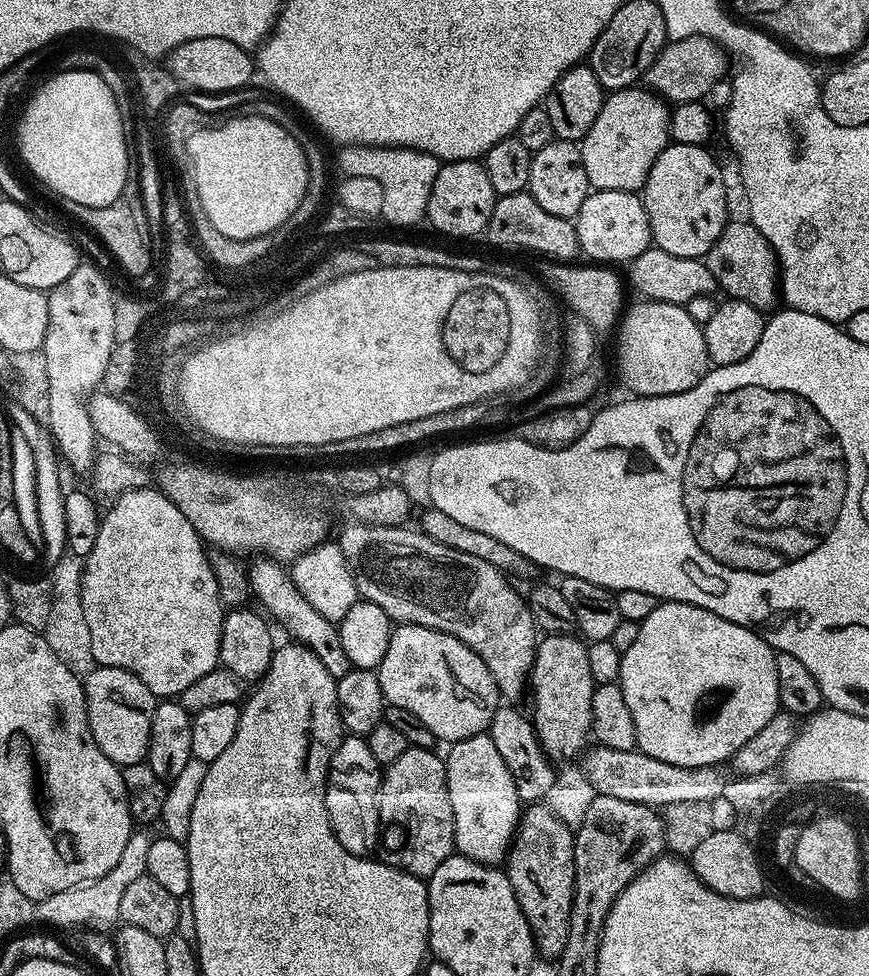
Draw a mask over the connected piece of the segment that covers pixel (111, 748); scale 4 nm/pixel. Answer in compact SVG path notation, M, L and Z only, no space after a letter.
M96 666L83 677L84 701L90 734L98 742L98 750L118 765L143 764L150 742L150 718L158 697L134 674L114 666Z

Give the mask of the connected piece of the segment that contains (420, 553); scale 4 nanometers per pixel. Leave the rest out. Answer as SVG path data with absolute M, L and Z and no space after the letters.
M351 523L341 530L338 543L359 599L382 606L397 625L417 624L458 638L458 642L470 646L470 650L486 662L505 701L516 702L523 692L525 695L536 657L538 629L525 597L512 589L512 582L505 573L490 566L490 562L482 562L482 558L473 558L471 554L461 554L459 550L450 550L450 546L442 546L442 542L434 542L415 527Z

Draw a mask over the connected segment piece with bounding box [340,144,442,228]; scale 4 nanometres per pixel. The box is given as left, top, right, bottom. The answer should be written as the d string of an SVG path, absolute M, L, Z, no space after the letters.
M357 144L340 156L341 173L354 178L375 178L382 186L382 220L396 228L408 228L423 221L428 214L430 190L438 178L441 160L417 148L386 148Z

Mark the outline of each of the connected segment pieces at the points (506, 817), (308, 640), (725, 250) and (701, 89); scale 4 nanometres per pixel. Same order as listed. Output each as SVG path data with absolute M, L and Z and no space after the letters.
M487 734L471 736L457 740L446 755L446 778L450 790L450 806L454 810L454 834L456 835L455 851L461 856L477 860L483 864L499 865L508 855L512 840L516 836L516 827L520 825L522 801L516 789L516 779L506 770L502 754L498 754L492 737Z
M256 558L251 565L247 565L248 587L251 595L260 599L259 607L273 621L277 620L286 631L289 632L291 639L298 644L306 644L308 649L314 654L318 654L318 662L330 670L330 674L337 678L344 676L353 669L350 658L346 658L346 650L342 650L342 638L340 637L339 627L333 621L327 620L298 590L298 586L292 581L289 569L283 563L267 558Z
M747 218L729 219L722 234L710 246L706 257L710 274L714 274L719 291L725 297L750 302L750 306L761 310L772 310L778 304L778 265L776 252L762 238L762 234Z
M705 36L677 37L665 43L658 58L644 72L642 80L646 88L671 103L697 103L725 74L728 64L727 52Z

